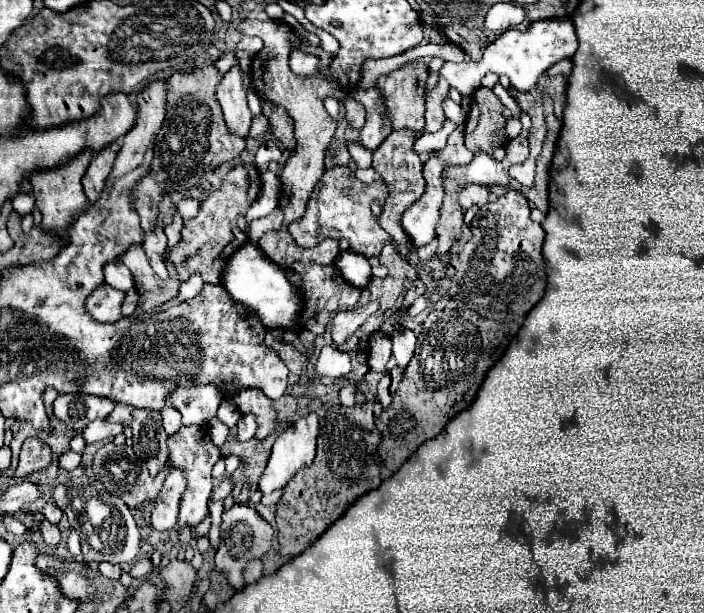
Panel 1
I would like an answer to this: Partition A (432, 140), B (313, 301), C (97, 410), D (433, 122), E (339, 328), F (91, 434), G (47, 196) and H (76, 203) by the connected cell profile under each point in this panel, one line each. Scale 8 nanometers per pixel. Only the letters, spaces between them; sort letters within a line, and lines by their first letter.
A
B
C
D
E
F
G H

